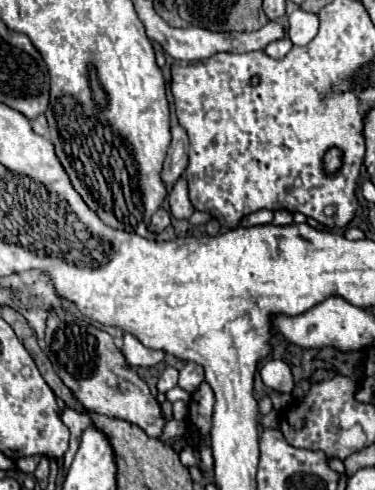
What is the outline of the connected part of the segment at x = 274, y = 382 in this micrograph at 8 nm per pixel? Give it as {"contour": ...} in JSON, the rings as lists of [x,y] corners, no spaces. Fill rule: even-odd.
{"contour":[[[268,360],[262,366],[260,376],[262,376],[264,384],[276,392],[292,392],[292,388],[294,388],[294,378],[292,378],[290,366],[282,360]]]}

